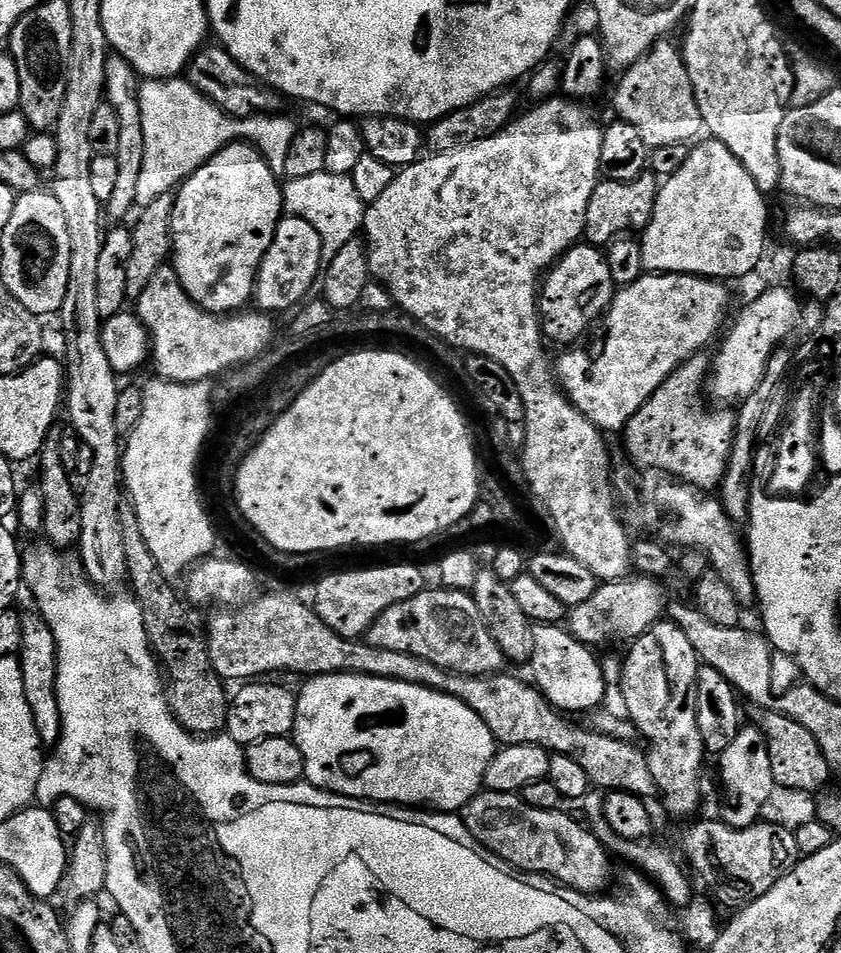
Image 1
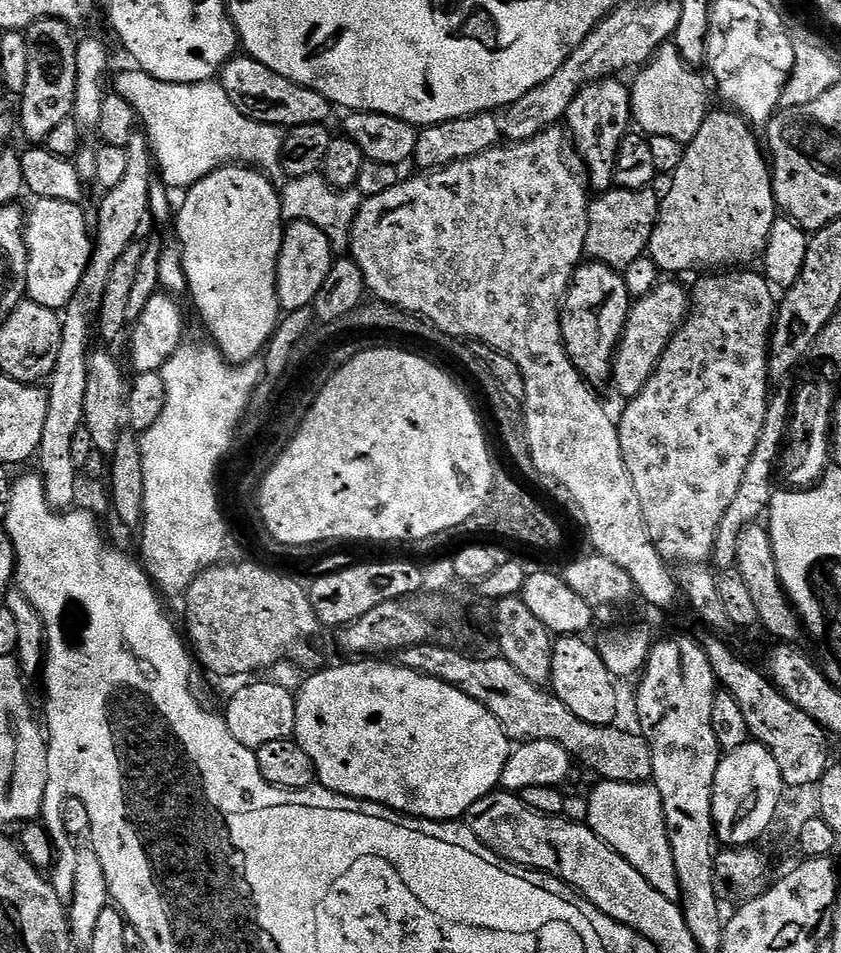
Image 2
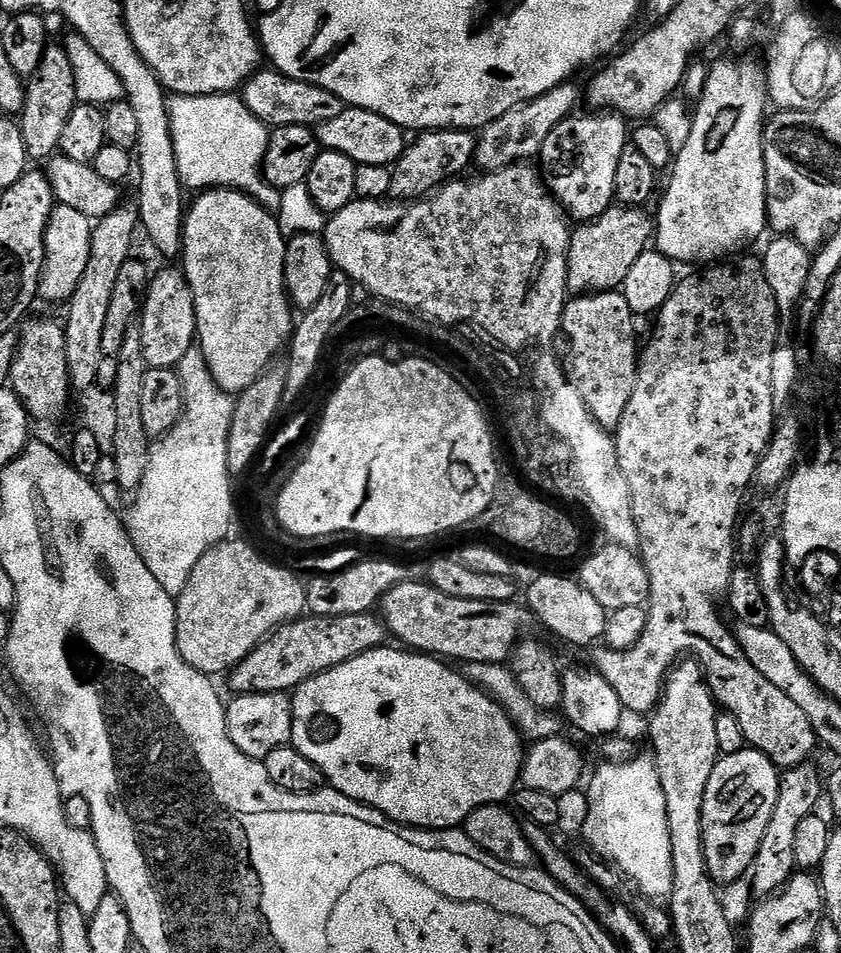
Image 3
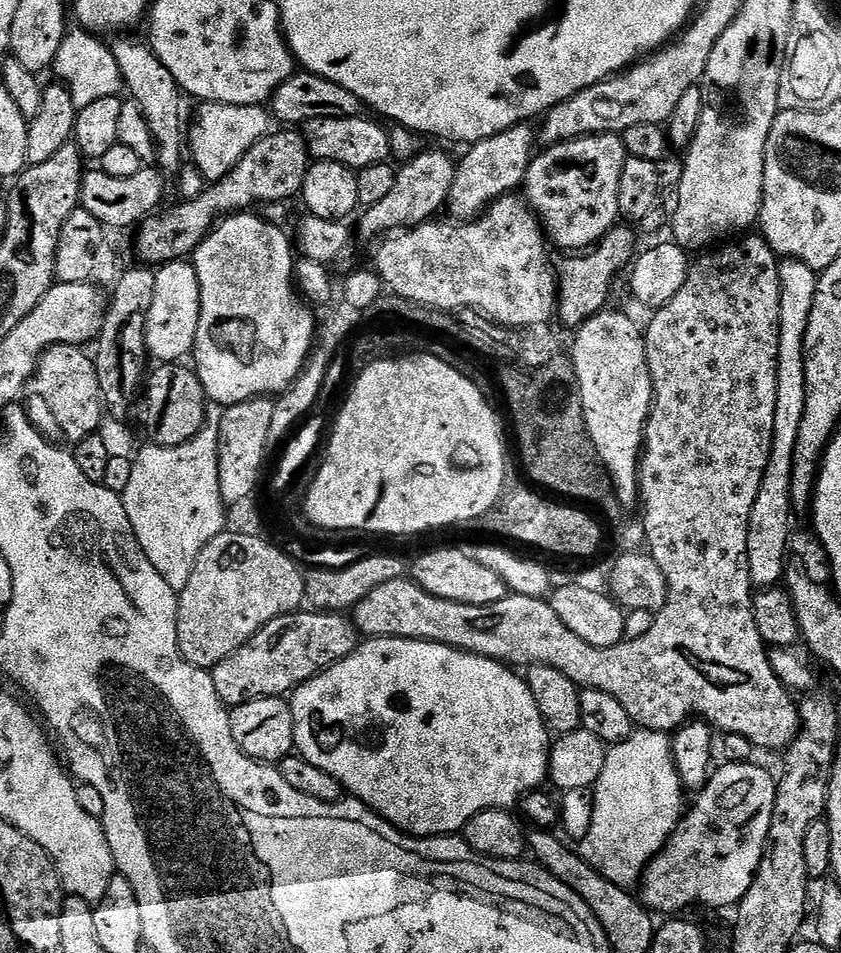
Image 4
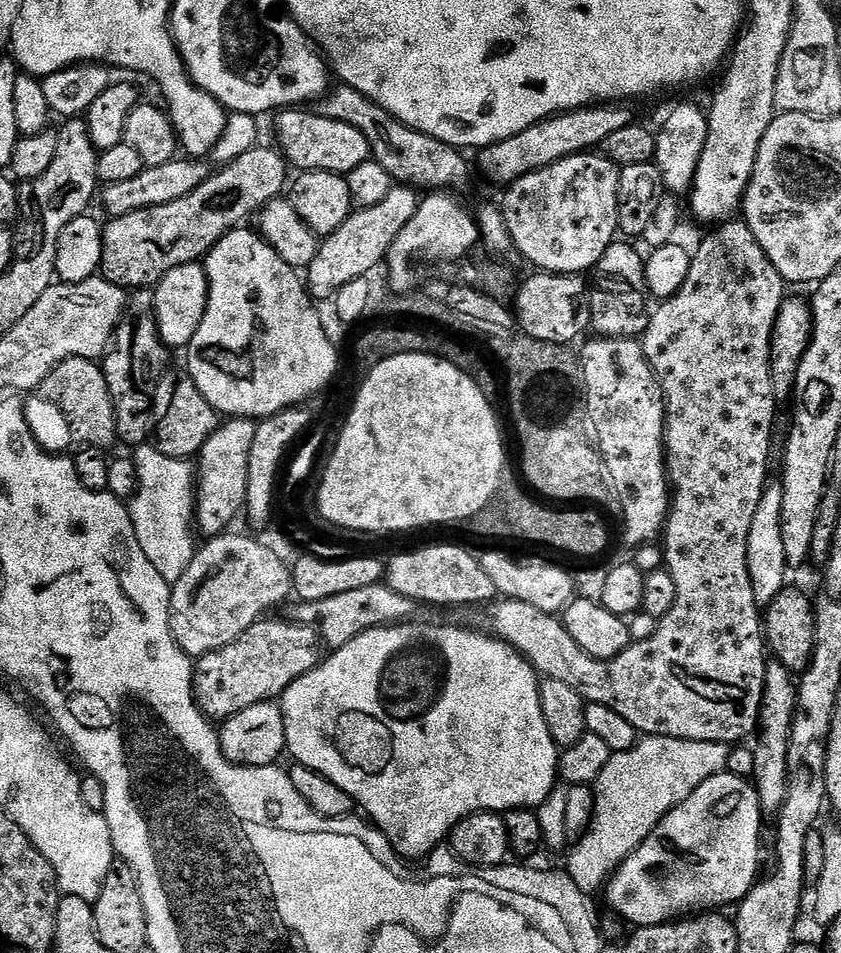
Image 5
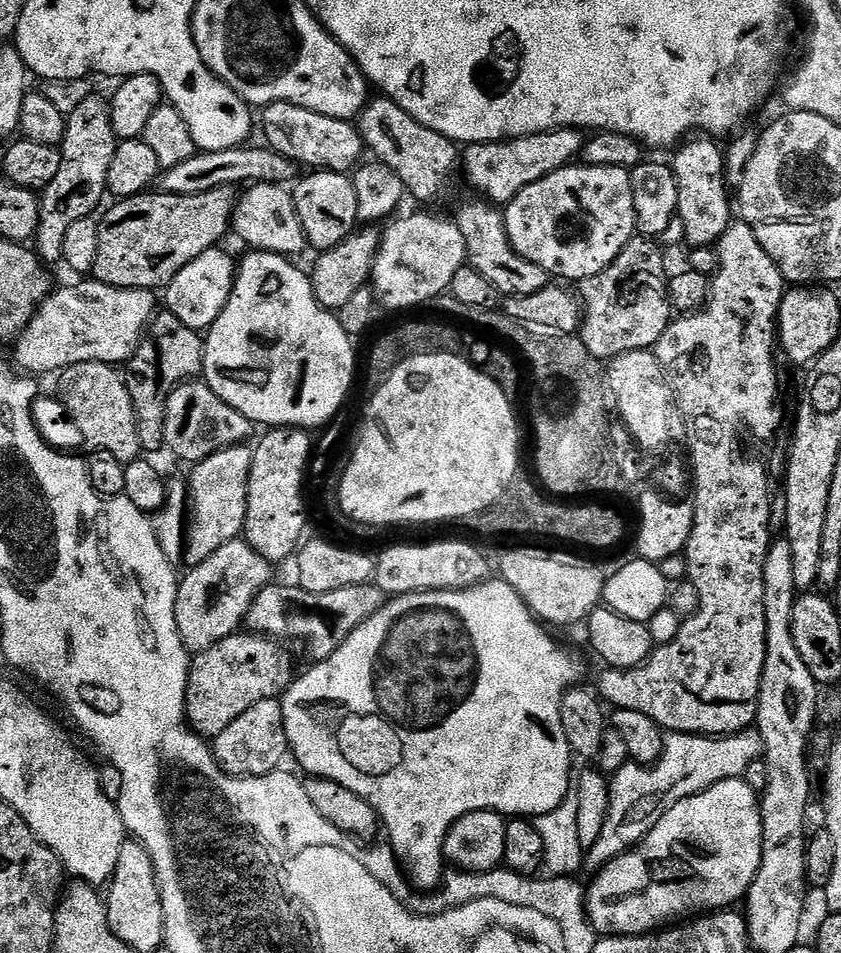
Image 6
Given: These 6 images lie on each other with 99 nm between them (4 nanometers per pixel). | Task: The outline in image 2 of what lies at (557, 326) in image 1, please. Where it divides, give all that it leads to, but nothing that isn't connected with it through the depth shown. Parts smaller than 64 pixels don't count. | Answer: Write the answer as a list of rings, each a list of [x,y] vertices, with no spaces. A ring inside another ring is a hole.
[[[584,262],[572,274],[568,284],[568,293],[560,306],[560,329],[564,339],[564,349],[570,362],[580,371],[580,377],[593,386],[607,385],[612,379],[612,359],[616,357],[616,348],[620,344],[620,335],[628,321],[628,312],[634,303],[633,296],[627,292],[623,275],[617,269],[599,262]]]

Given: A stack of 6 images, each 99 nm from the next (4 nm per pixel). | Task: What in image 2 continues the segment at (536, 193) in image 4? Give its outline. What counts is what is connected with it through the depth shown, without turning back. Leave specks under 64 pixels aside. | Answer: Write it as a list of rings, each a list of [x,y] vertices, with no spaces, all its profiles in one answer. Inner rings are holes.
[[[605,78],[590,82],[570,102],[563,123],[570,133],[570,140],[576,143],[576,152],[588,171],[586,180],[597,193],[606,192],[613,187],[614,162],[618,158],[618,146],[633,123],[630,88],[620,78]]]

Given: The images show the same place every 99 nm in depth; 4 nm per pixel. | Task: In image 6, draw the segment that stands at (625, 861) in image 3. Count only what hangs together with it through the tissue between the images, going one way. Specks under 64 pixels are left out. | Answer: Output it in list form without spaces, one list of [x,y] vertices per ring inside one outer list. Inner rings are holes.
[[[755,730],[736,732],[733,736],[691,736],[685,732],[665,735],[664,749],[656,763],[645,766],[627,762],[608,780],[608,813],[602,826],[602,834],[594,846],[584,852],[583,871],[595,874],[605,868],[617,856],[628,851],[644,839],[657,819],[658,810],[669,802],[685,800],[699,792],[705,792],[723,780],[743,777],[747,764],[761,755],[760,734]]]

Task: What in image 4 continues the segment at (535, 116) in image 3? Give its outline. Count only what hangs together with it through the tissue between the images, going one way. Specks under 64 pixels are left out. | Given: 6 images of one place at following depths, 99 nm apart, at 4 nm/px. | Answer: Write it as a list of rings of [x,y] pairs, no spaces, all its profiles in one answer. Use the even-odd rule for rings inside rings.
[[[531,123],[515,124],[510,130],[498,134],[492,140],[481,140],[479,144],[469,147],[464,161],[459,161],[456,169],[456,184],[452,188],[454,204],[460,208],[487,209],[488,205],[500,196],[515,193],[524,183],[524,175],[528,173],[528,165],[532,162],[537,133]]]

